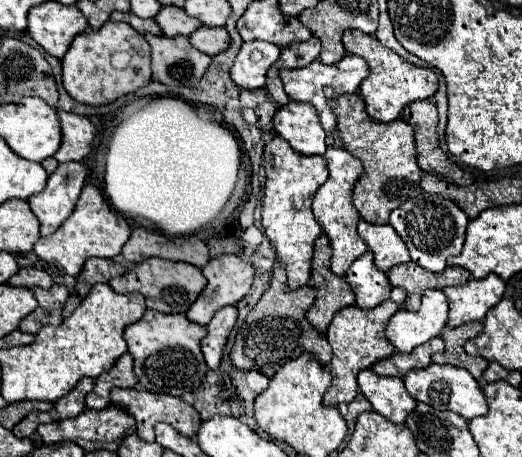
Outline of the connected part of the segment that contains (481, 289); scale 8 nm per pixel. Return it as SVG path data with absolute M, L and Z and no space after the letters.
M497 274L481 280L467 280L463 286L443 290L449 300L449 322L453 328L471 320L483 320L485 314L503 298L505 282Z

